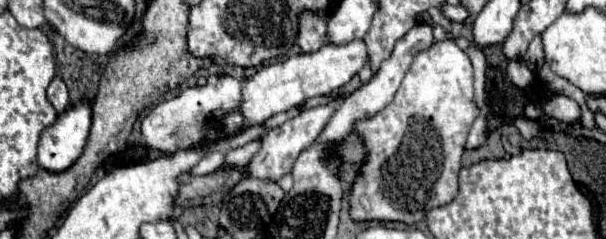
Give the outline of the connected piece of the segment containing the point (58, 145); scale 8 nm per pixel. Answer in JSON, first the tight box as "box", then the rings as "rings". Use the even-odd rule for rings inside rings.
{"box":[39,97,91,171],"rings":[[[83,97],[57,121],[43,129],[39,137],[39,167],[47,171],[65,171],[83,153],[91,127],[91,99]]]}

